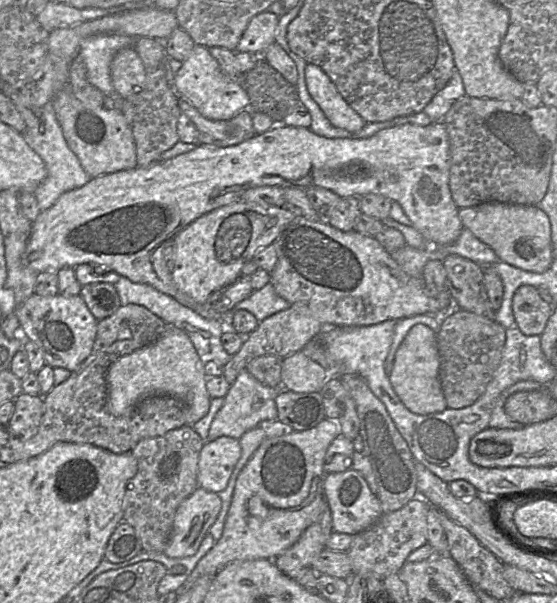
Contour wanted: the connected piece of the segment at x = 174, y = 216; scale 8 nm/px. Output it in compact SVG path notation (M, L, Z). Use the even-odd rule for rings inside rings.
M437 121L426 126L419 126L411 123L382 129L373 136L364 139L338 138L328 139L314 134L309 128L290 127L284 124L276 124L272 129L256 135L253 138L244 141L238 145L220 148L197 145L197 147L187 153L178 155L174 158L156 162L149 167L136 167L130 170L118 171L115 173L102 175L91 179L84 186L63 193L53 206L49 209L40 211L36 220L31 224L31 233L27 242L26 250L23 255L23 263L37 273L41 272L57 272L63 268L74 268L80 264L91 264L104 267L116 272L119 276L126 277L134 283L148 284L161 293L171 296L181 305L188 307L206 319L217 319L223 322L223 315L215 312L209 305L200 305L196 303L188 295L180 291L172 280L171 272L166 267L162 253L164 248L172 244L174 237L185 227L195 221L202 215L209 213L219 207L229 205L234 202L242 202L242 194L255 187L275 187L283 190L298 190L308 192L313 189L326 189L340 198L361 197L363 195L373 193L382 195L393 202L397 202L405 215L411 221L411 226L415 228L425 239L426 243L431 246L445 246L453 243L458 239L463 229L461 220L458 215L459 208L452 199L450 187L450 143L449 136L445 124Z

